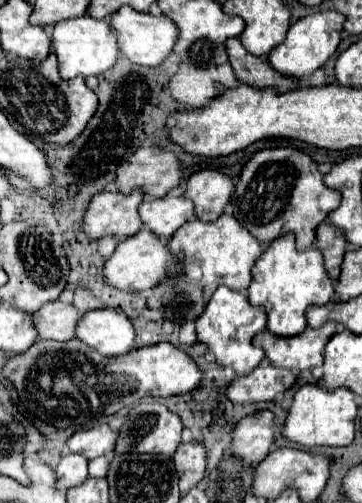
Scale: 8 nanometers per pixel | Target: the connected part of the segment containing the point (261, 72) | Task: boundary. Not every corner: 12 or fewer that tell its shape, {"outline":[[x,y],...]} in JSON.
{"outline":[[240,38],[226,40],[236,78],[252,88],[290,92],[298,80],[252,56]]}

